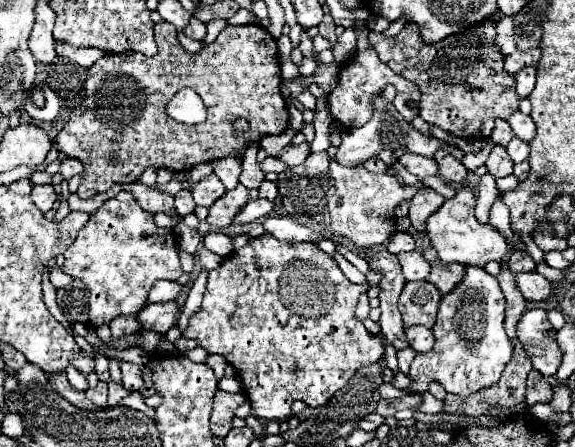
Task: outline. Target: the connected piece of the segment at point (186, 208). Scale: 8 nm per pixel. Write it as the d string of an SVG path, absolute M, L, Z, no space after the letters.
M180 190L176 196L174 196L174 206L176 206L176 212L184 218L186 214L192 214L194 212L194 208L196 208L196 204L194 204L194 198L192 198L192 194L190 194L190 190Z

